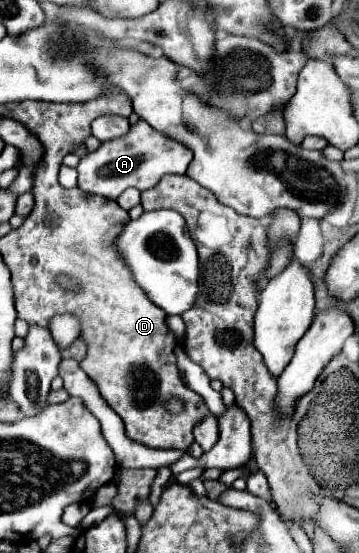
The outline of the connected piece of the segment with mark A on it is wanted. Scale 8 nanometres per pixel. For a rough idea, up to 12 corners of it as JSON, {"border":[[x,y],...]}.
{"border":[[146,121],[78,163],[78,187],[118,199],[168,173],[192,151]]}

